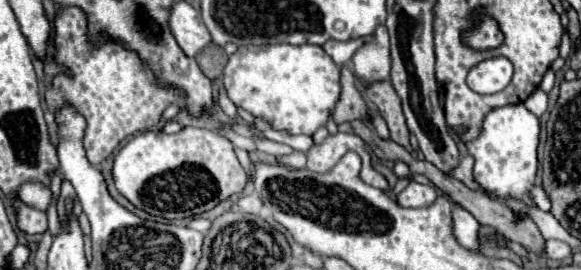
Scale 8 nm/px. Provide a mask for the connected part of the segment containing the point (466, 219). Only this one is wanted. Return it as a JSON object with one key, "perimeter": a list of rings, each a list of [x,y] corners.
{"perimeter":[[[454,206],[452,218],[454,218],[454,236],[458,238],[458,242],[468,250],[478,252],[478,222],[474,220],[474,216],[460,206]]]}

